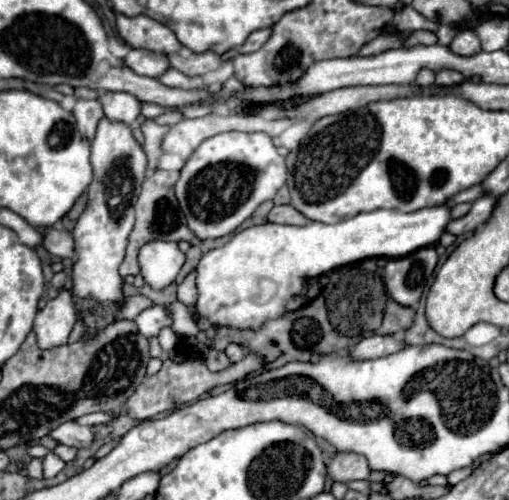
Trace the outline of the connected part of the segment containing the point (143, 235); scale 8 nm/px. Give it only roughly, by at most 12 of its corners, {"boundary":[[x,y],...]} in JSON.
{"boundary":[[155,171],[135,203],[119,275],[137,275],[153,239],[191,241],[175,197],[179,171]]}

